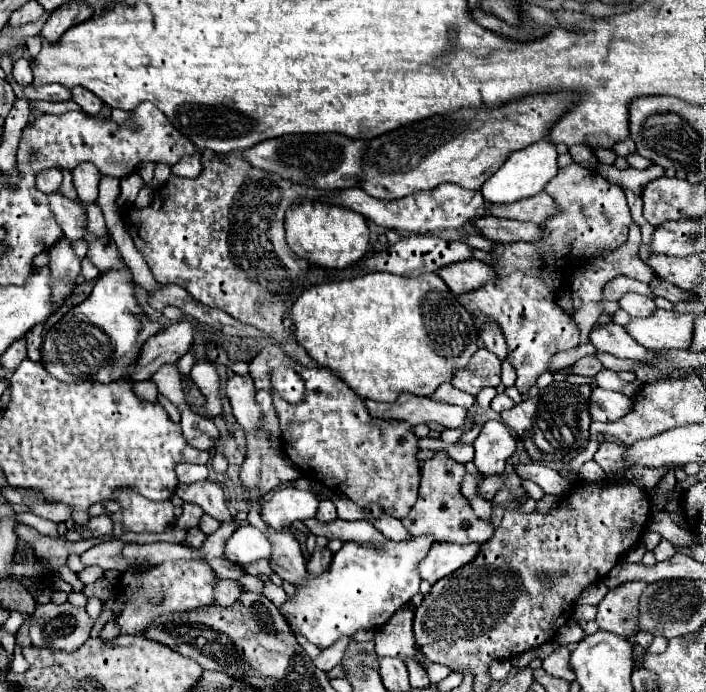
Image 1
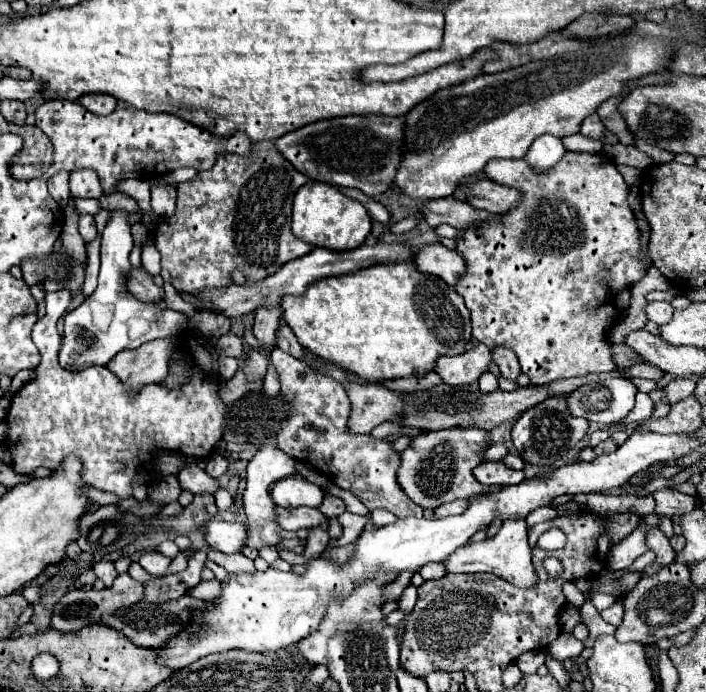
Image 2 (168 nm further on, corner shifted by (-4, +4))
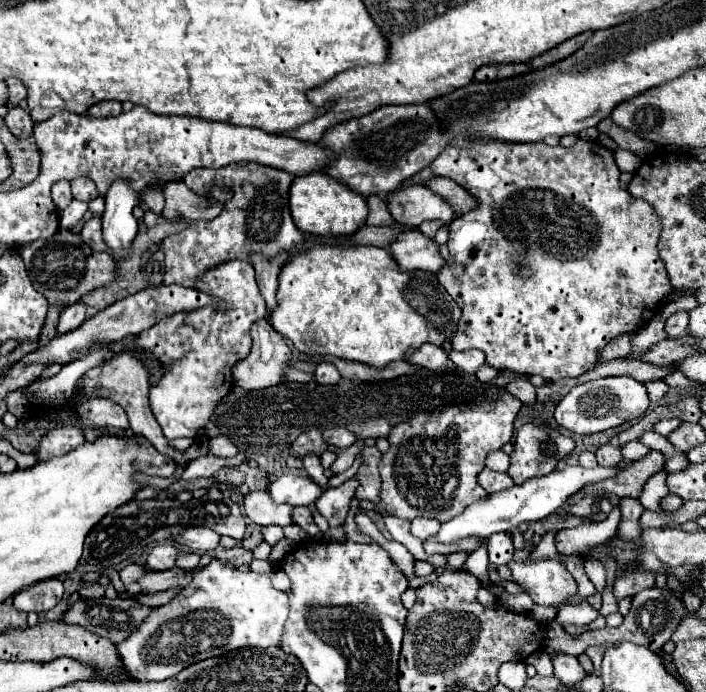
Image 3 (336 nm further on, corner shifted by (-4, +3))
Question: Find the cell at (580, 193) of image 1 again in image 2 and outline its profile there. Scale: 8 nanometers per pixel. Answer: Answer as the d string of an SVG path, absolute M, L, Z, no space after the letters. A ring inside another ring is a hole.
M565 153L565 157L553 169L549 169L543 175L533 173L529 169L529 165L525 163L525 159L491 159L487 163L487 167L485 167L485 175L495 183L521 189L525 193L525 197L519 203L519 207L515 207L513 211L503 215L505 223L483 223L483 225L459 231L457 251L467 261L467 273L455 285L455 291L465 299L465 307L471 313L473 337L477 341L485 343L487 347L495 347L495 345L511 347L515 351L519 363L521 363L521 371L531 379L531 385L547 385L551 381L565 379L565 377L579 377L579 375L589 375L589 373L615 371L617 367L615 367L615 363L611 359L611 343L607 341L607 337L603 337L603 333L613 323L609 319L621 317L621 313L629 307L631 285L637 283L639 279L643 279L645 273L647 273L645 255L639 251L639 229L637 229L637 223L635 223L635 215L633 215L633 211L631 211L631 207L627 203L629 187L627 187L623 175L617 171L615 163L607 155L601 155L601 153L597 153L597 155L591 155L591 153Z

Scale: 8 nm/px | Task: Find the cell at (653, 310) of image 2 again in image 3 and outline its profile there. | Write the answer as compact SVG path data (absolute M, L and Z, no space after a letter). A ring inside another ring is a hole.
M677 312L677 314L669 316L669 320L665 322L665 332L667 332L667 336L669 336L669 338L689 336L687 322L689 322L689 314L687 314L687 312Z

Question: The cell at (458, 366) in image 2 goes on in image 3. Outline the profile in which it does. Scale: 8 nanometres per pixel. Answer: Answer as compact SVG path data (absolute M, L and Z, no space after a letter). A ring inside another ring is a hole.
M423 344L417 352L409 352L409 360L411 364L419 364L425 366L433 372L445 372L455 368L455 364L449 360L447 352L443 348L437 348L435 344Z

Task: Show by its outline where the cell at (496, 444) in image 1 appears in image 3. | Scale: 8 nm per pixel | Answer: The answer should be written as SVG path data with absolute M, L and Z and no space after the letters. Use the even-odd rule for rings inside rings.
M485 468L481 474L479 474L479 484L489 492L499 492L501 488L511 488L513 486L513 480L505 474L505 472L495 472L495 470L489 470Z

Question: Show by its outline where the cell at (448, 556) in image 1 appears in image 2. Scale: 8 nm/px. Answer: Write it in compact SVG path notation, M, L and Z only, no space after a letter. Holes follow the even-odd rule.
M505 519L503 527L495 537L483 539L479 543L465 543L453 555L449 555L443 561L447 573L475 573L475 571L487 571L495 573L515 587L533 587L535 585L535 569L531 565L531 547L527 543L527 523L525 519Z

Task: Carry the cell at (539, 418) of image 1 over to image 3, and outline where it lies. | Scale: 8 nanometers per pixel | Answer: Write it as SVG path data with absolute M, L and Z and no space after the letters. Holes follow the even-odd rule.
M525 424L515 438L511 466L507 474L515 484L523 484L533 476L545 476L555 470L561 456L569 454L575 442L547 424Z

